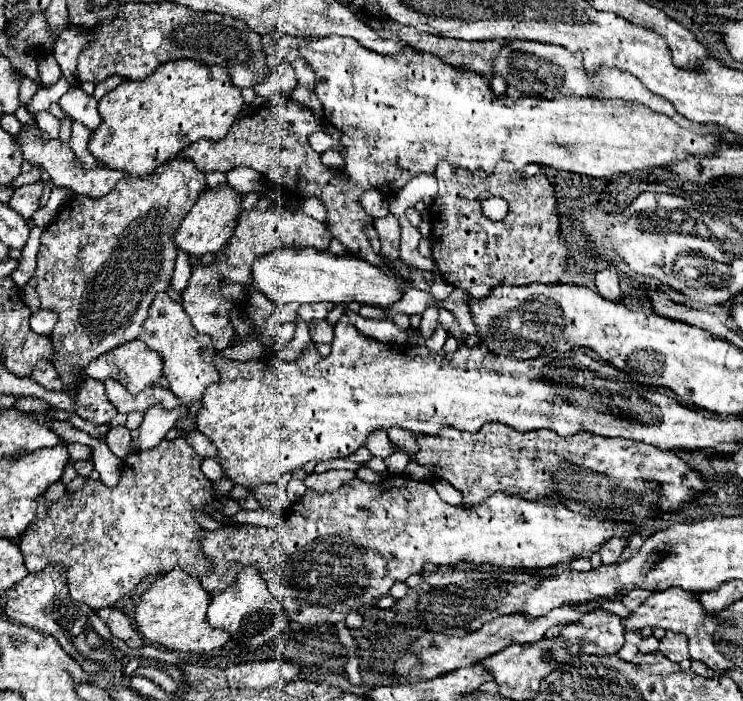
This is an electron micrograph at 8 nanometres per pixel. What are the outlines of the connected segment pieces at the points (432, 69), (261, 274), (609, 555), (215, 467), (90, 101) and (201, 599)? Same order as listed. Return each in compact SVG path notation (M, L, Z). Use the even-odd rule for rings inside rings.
M328 36L328 38L306 38L306 42L300 44L300 54L306 58L306 62L312 66L312 70L316 72L316 96L320 98L322 106L324 106L324 116L326 120L336 126L342 132L340 144L344 146L342 150L342 158L346 162L346 172L350 176L352 182L356 182L358 186L362 186L364 190L374 188L374 190L386 190L388 194L394 194L398 190L402 190L414 176L426 172L426 170L434 170L438 162L448 160L452 166L460 166L464 170L476 172L476 170L484 170L484 172L492 172L498 160L506 160L512 162L516 168L524 168L526 164L542 164L542 166L550 166L556 170L566 170L566 172L576 172L576 174L586 174L586 176L594 176L594 178L610 178L612 174L626 174L626 172L634 172L634 170L646 170L646 168L654 168L654 166L666 166L672 164L676 160L682 160L686 156L696 156L696 154L712 154L718 144L722 142L718 136L714 134L692 134L684 128L680 128L672 118L666 118L662 114L654 114L652 110L642 110L642 106L626 106L624 102L618 100L594 100L592 98L580 98L580 96L558 96L552 100L544 100L544 98L530 98L530 96L508 96L508 94L494 94L488 80L484 80L480 74L476 74L470 66L450 66L444 64L438 56L426 54L426 52L412 52L410 48L404 50L402 54L392 54L392 56L380 56L364 46L360 46L354 38L344 38L344 36Z
M314 248L302 250L280 250L266 254L254 262L254 286L256 292L272 296L278 306L286 302L332 302L350 304L358 302L364 306L386 308L402 298L402 284L394 272L386 272L358 256L334 256L330 252L318 252Z
M614 538L614 542L606 542L606 546L600 550L602 562L604 564L614 564L620 558L622 550L626 548L626 544L628 544L626 538Z
M206 458L202 462L202 472L206 474L206 478L210 480L220 480L224 474L222 474L222 466L218 464L218 460L212 460L212 458Z
M74 88L74 90L68 90L60 102L62 110L66 114L70 114L72 120L76 122L82 122L86 124L90 130L96 130L100 124L102 124L102 116L98 112L98 102L92 94L86 94L84 90L80 88Z
M174 568L170 574L160 576L142 596L136 608L138 630L146 640L160 644L168 650L182 650L182 652L220 650L230 640L230 634L226 634L226 630L212 628L208 624L206 620L208 604L210 594L202 588L200 580L186 574L182 568Z

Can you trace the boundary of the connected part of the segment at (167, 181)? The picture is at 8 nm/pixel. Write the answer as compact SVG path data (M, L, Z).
M174 158L146 178L122 178L118 186L102 198L72 196L58 218L44 230L38 266L34 270L34 276L38 278L36 292L40 296L40 306L54 310L60 318L52 330L52 344L56 350L54 366L58 374L62 374L62 382L68 384L68 390L76 390L78 382L82 382L74 370L88 366L94 358L140 336L152 300L170 284L176 262L174 234L206 188L204 174L198 172L190 160Z

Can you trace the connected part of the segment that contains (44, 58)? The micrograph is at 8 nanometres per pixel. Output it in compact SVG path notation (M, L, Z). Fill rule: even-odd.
M44 52L38 58L38 74L40 74L42 88L50 88L52 84L56 84L62 78L60 66L58 66L58 62L56 62L56 58L54 58L52 52Z

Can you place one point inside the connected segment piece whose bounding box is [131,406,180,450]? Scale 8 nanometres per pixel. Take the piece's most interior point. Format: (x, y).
(157, 422)

